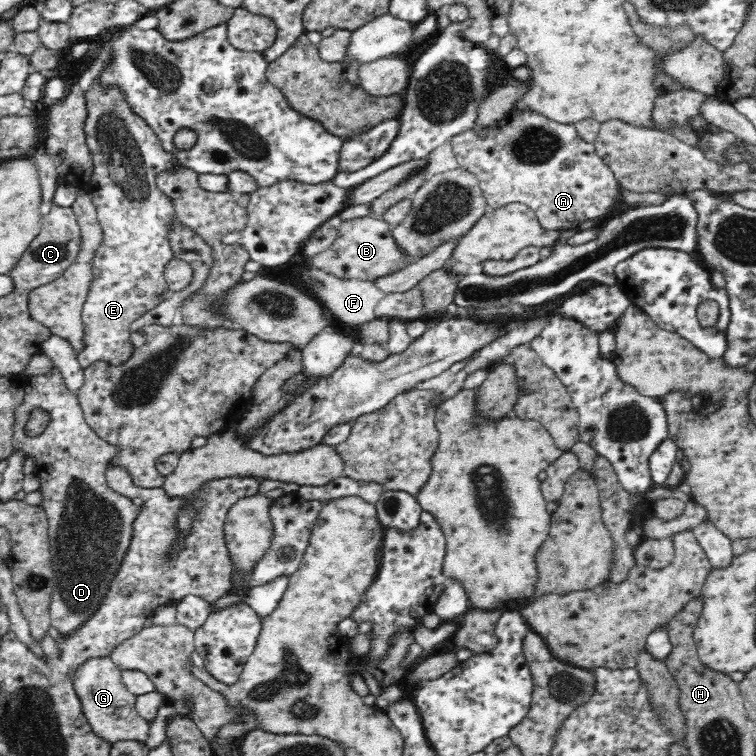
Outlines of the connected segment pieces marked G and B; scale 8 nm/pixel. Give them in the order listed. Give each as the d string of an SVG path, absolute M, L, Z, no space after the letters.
M109 656L90 658L74 677L82 710L92 730L99 737L111 743L115 740L138 740L146 742L149 737L149 722L144 720L135 709L135 694L132 694L122 681L121 670Z
M371 215L342 221L338 238L322 252L313 256L312 264L318 270L338 278L360 278L372 282L379 276L401 269L409 260L390 236L391 226L381 218Z

